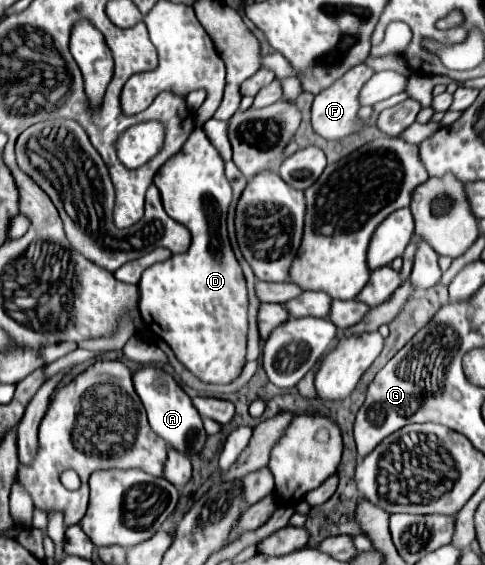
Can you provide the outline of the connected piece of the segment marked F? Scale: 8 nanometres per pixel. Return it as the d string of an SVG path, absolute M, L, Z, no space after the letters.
M358 65L354 69L350 69L338 83L334 83L330 89L324 89L322 93L316 95L314 99L314 105L312 105L312 129L324 137L324 139L330 139L330 141L336 141L336 139L344 139L352 133L358 133L358 131L364 131L366 125L364 125L364 119L358 117L358 109L360 109L360 89L362 85L374 75L374 71L368 67L368 65Z

